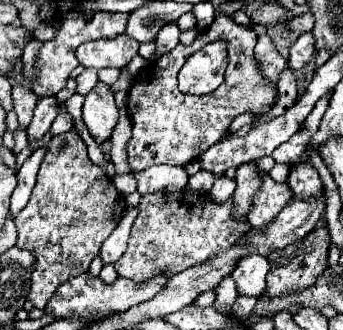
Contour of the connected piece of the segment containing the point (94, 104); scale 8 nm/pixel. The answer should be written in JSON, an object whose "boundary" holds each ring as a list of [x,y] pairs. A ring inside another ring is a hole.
{"boundary":[[[97,82],[97,86],[85,98],[83,122],[99,146],[111,140],[117,120],[119,110],[115,106],[113,92],[107,86],[101,86],[101,82]]]}

